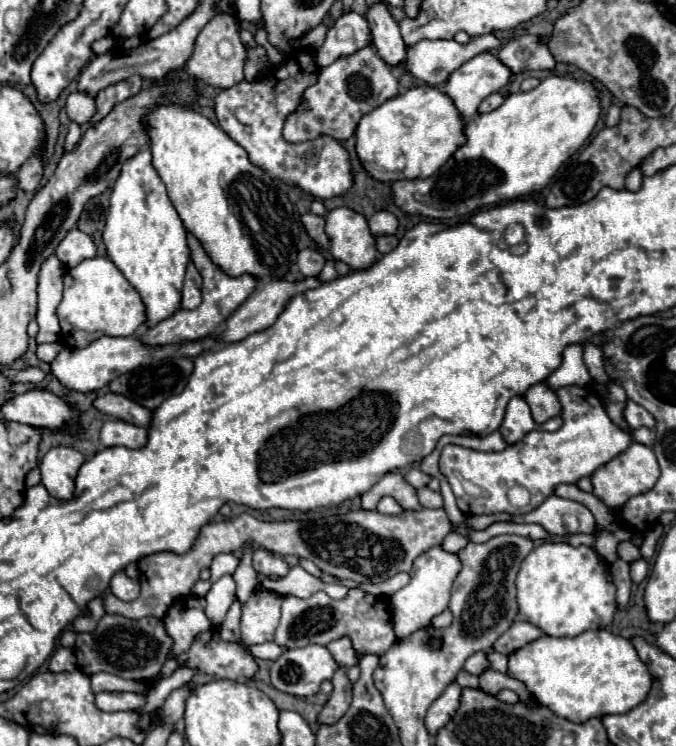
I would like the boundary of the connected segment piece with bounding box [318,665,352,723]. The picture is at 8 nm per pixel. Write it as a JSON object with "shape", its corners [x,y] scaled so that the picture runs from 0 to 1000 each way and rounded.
{"shape":[[[509,891],[500,894],[497,905],[491,908],[491,918],[494,918],[494,926],[470,961],[473,969],[497,969],[515,953],[515,945],[521,940],[521,916],[515,910]]]}

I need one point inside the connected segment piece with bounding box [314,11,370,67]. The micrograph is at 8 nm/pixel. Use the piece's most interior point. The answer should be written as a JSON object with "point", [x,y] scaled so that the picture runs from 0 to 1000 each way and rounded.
{"point":[518,43]}

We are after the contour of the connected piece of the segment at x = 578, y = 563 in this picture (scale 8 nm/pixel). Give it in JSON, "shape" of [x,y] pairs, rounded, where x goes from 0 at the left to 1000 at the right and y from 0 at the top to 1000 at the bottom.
{"shape":[[[802,728],[796,731],[769,757],[766,773],[763,773],[763,790],[766,790],[766,814],[769,822],[799,840],[808,851],[817,854],[852,854],[873,843],[893,843],[905,835],[905,827],[914,816],[911,808],[911,784],[905,776],[905,768],[896,763],[893,755],[888,755],[888,747],[873,733],[849,733],[843,728]]]}

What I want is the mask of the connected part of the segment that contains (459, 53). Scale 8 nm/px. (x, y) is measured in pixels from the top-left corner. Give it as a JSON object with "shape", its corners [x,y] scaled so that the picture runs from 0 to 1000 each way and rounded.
{"shape":[[[713,47],[695,52],[692,60],[678,60],[675,55],[648,52],[648,55],[621,55],[612,63],[604,63],[604,76],[598,90],[621,109],[633,114],[654,114],[663,101],[678,92],[683,84],[698,79],[707,71],[740,63],[734,47]]]}

